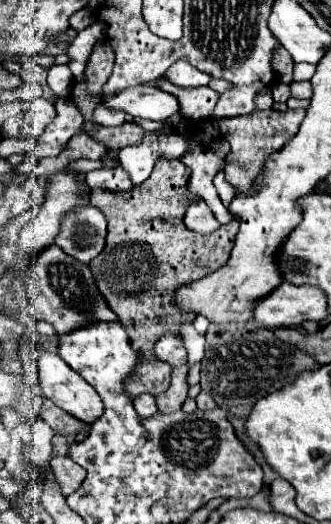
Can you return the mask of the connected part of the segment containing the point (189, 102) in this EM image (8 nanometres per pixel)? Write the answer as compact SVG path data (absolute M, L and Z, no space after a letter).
M160 76L154 80L158 88L178 96L182 104L182 112L186 116L192 116L196 122L204 122L212 116L212 110L218 102L218 93L213 91L209 86L198 86L198 88L184 88L172 84L166 76Z

